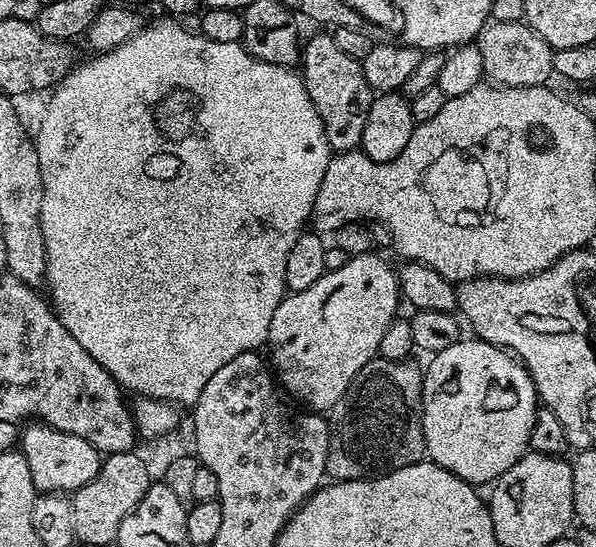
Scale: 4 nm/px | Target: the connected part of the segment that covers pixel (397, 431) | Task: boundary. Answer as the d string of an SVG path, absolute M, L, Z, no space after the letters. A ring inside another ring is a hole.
M375 358L358 371L340 402L328 413L330 445L326 476L331 481L364 480L386 476L404 466L418 464L426 455L422 429L421 367L405 360Z

